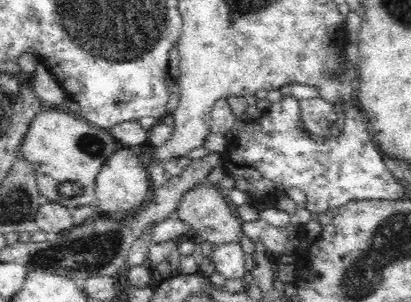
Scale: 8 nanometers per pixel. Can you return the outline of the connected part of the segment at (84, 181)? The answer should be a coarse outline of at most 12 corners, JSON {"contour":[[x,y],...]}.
{"contour":[[44,106],[16,156],[41,196],[73,213],[96,205],[118,148],[107,130]]}

